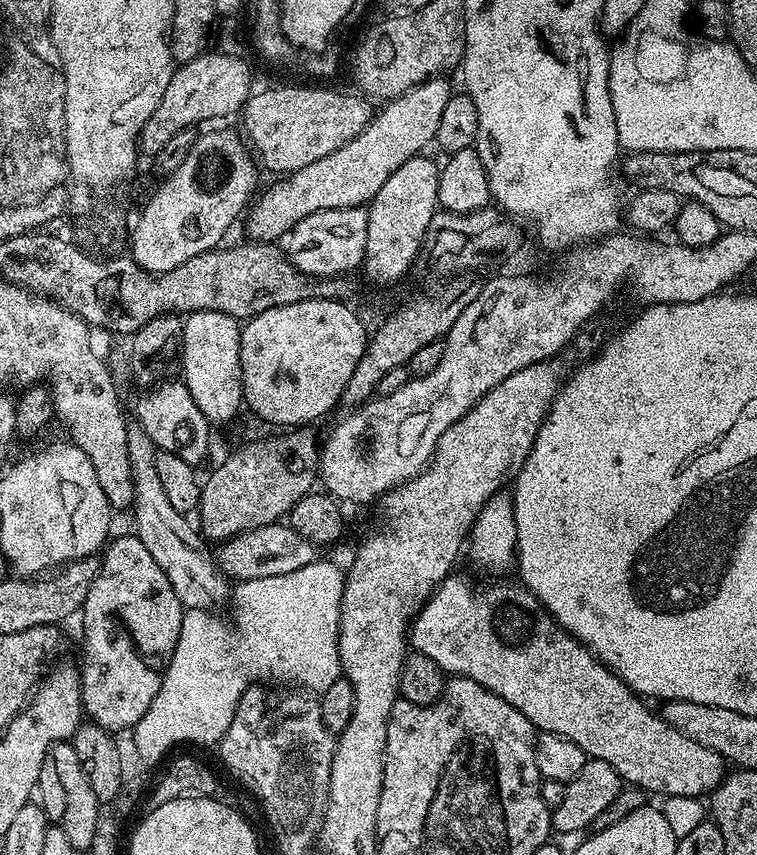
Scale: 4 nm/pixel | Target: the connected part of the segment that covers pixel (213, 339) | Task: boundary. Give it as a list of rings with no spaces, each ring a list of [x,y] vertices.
[[[190,312],[183,317],[184,341],[180,347],[179,367],[184,367],[182,381],[194,398],[195,405],[213,425],[224,424],[236,416],[244,404],[244,383],[240,361],[240,329],[236,317],[221,312]]]

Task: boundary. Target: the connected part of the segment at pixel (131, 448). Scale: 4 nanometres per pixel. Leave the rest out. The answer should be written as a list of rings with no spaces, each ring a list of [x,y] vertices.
[[[129,427],[128,453],[130,454],[130,470],[132,471],[132,485],[134,486],[131,511],[133,513],[136,512],[135,535],[140,537],[142,546],[146,546],[146,550],[150,550],[150,558],[154,558],[154,562],[158,562],[162,574],[166,574],[170,586],[174,586],[174,594],[178,594],[178,598],[185,609],[203,608],[205,610],[216,610],[216,607],[223,600],[225,603],[229,599],[229,577],[225,576],[217,568],[213,553],[210,548],[208,552],[207,546],[209,547],[209,545],[206,543],[205,537],[198,531],[197,525],[193,521],[191,524],[188,521],[191,519],[185,513],[174,510],[174,506],[167,500],[166,494],[162,490],[162,482],[158,479],[158,470],[156,469],[157,451],[156,444],[145,434],[141,427]]]

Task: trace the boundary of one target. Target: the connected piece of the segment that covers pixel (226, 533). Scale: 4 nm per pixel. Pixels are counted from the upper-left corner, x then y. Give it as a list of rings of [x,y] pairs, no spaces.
[[[292,430],[289,436],[276,436],[273,440],[256,440],[253,444],[244,444],[241,446],[237,452],[232,452],[212,473],[207,477],[206,475],[202,480],[202,487],[200,490],[200,507],[198,509],[198,528],[201,533],[209,541],[216,540],[215,542],[223,542],[229,540],[232,536],[237,536],[242,534],[246,530],[254,530],[258,526],[266,526],[267,524],[274,524],[283,521],[287,517],[288,511],[298,503],[298,501],[303,498],[306,493],[313,491],[314,485],[312,483],[317,483],[318,480],[318,469],[320,466],[320,449],[322,447],[321,441],[318,439],[316,441],[316,436],[312,430]]]

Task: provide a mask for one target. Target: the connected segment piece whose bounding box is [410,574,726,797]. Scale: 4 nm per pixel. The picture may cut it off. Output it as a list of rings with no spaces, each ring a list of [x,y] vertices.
[[[450,574],[447,576],[436,587],[432,597],[424,603],[424,607],[416,613],[416,619],[410,625],[410,644],[415,651],[426,654],[426,658],[434,658],[434,662],[438,662],[438,666],[445,674],[468,676],[474,682],[486,686],[491,692],[498,694],[506,702],[510,702],[510,706],[514,706],[522,714],[526,714],[526,718],[540,732],[562,734],[566,738],[570,738],[570,742],[578,742],[578,746],[582,746],[582,750],[589,758],[610,762],[610,766],[614,766],[614,770],[620,776],[621,781],[627,782],[629,785],[635,786],[645,793],[660,792],[659,795],[661,797],[703,797],[705,794],[715,792],[716,787],[724,781],[726,775],[726,762],[724,759],[714,750],[706,750],[706,746],[694,742],[694,738],[686,738],[686,734],[678,734],[678,730],[671,728],[660,715],[651,712],[644,705],[647,703],[637,693],[633,692],[631,686],[626,682],[622,682],[619,676],[611,668],[606,667],[585,644],[581,644],[576,637],[568,635],[566,629],[550,613],[541,609],[540,599],[533,594],[532,589],[527,584],[515,582],[516,584],[496,584],[493,588],[475,589],[468,581],[456,575]]]

